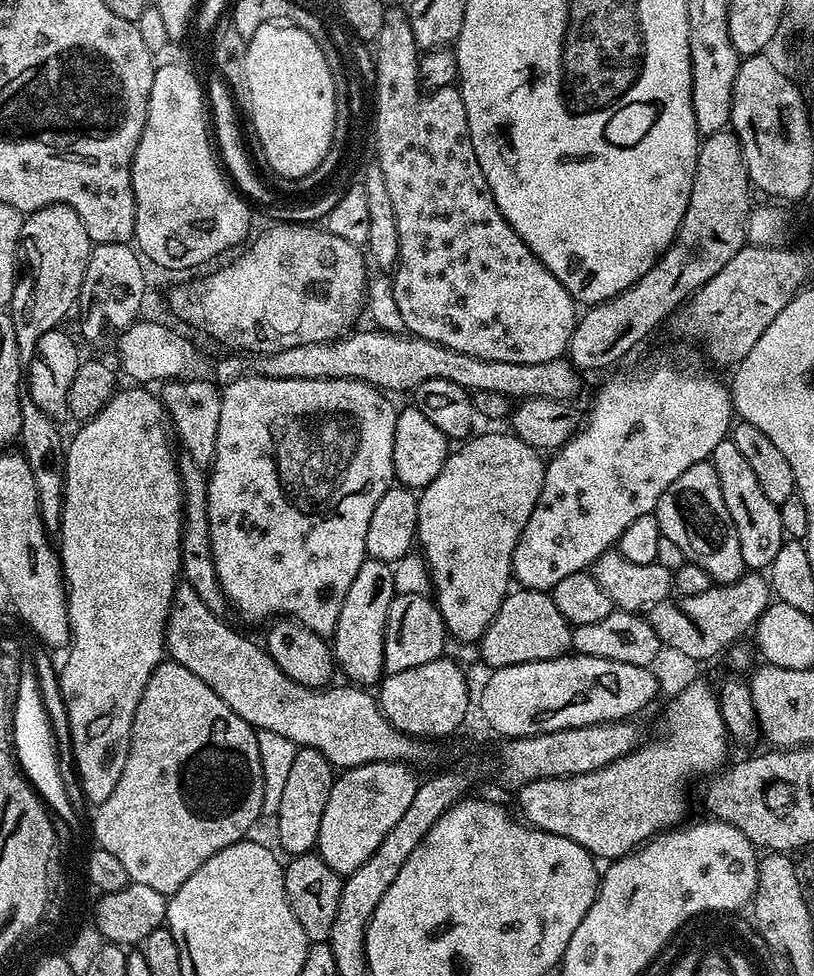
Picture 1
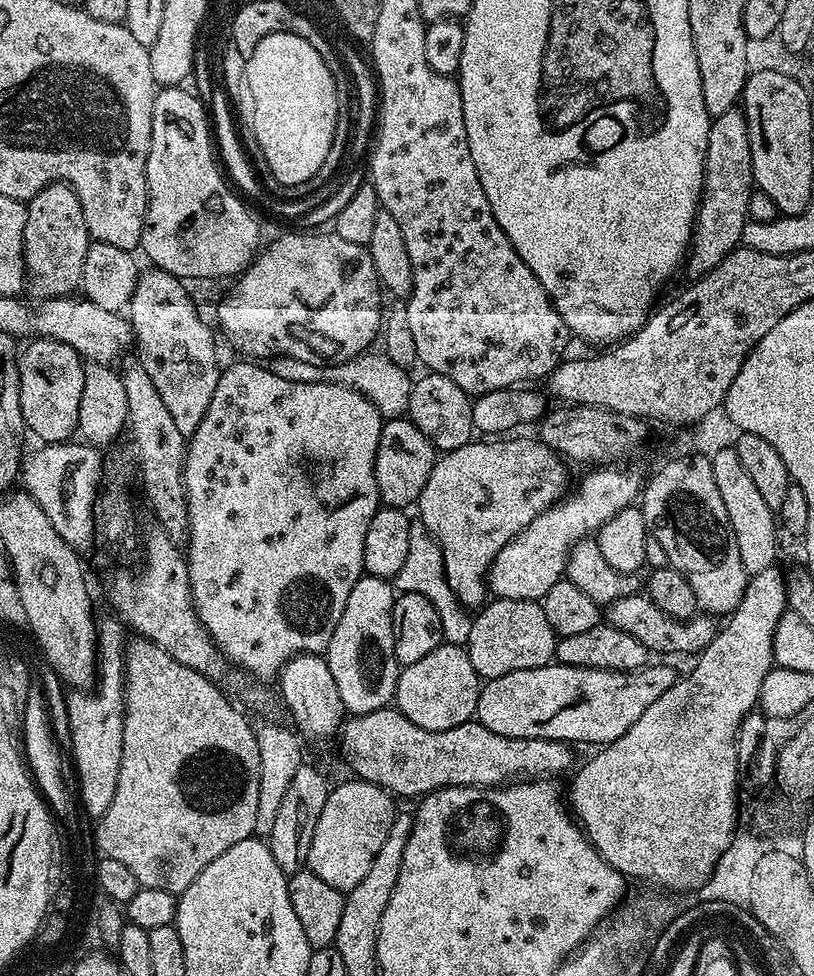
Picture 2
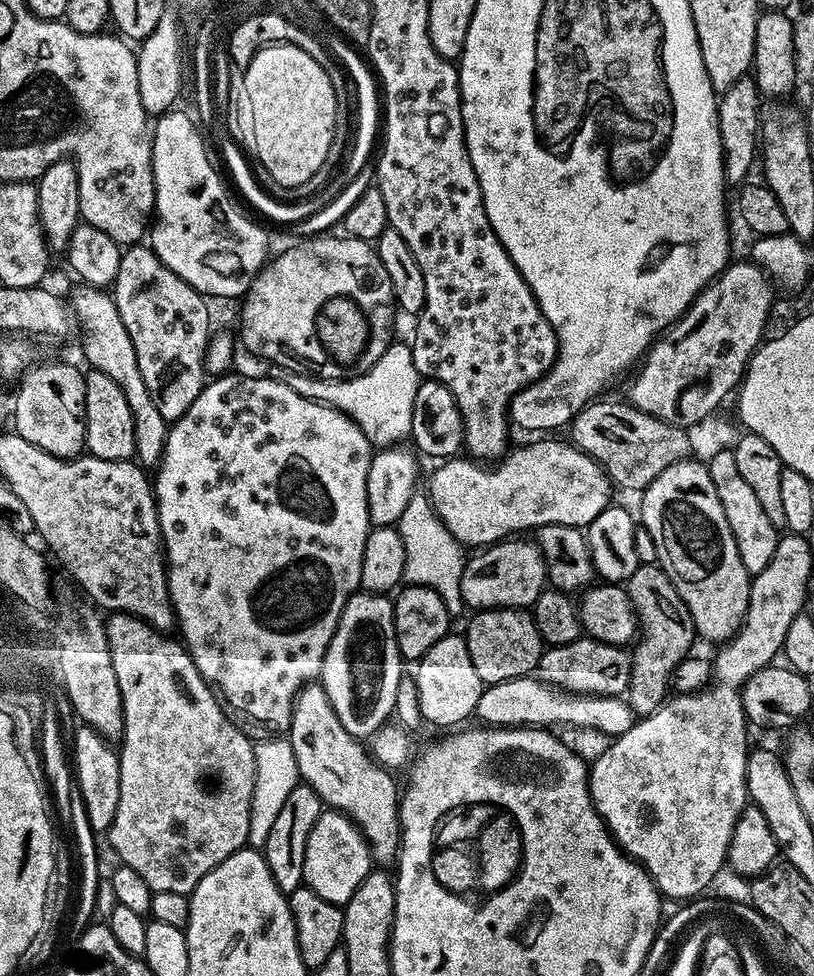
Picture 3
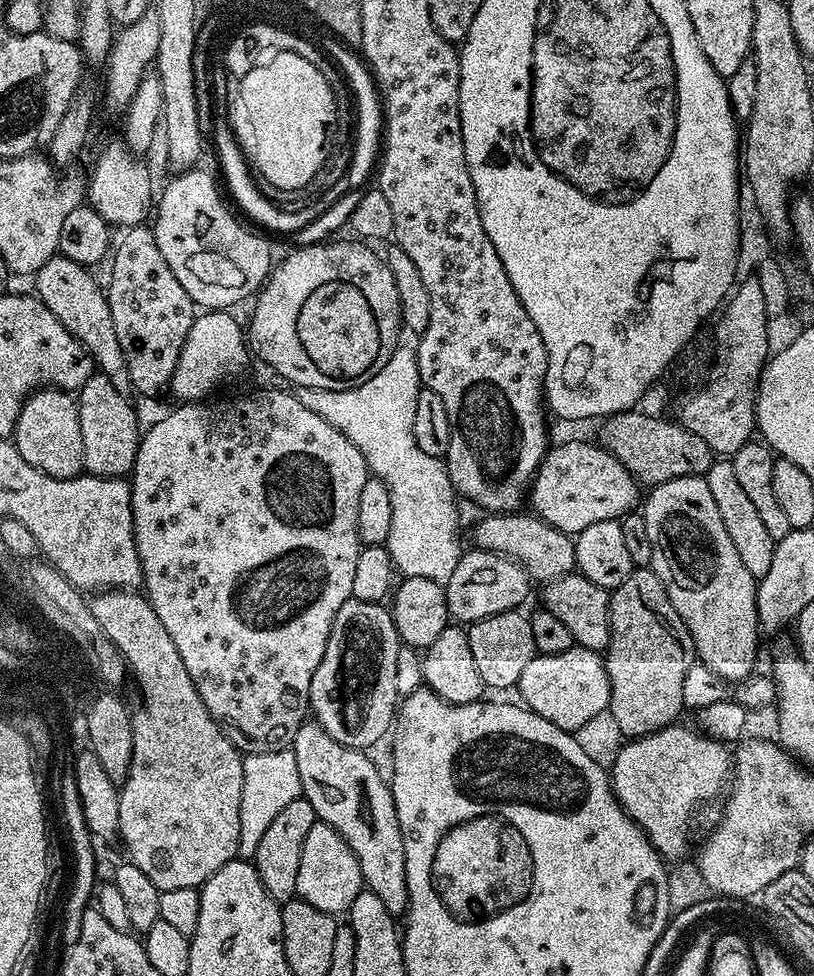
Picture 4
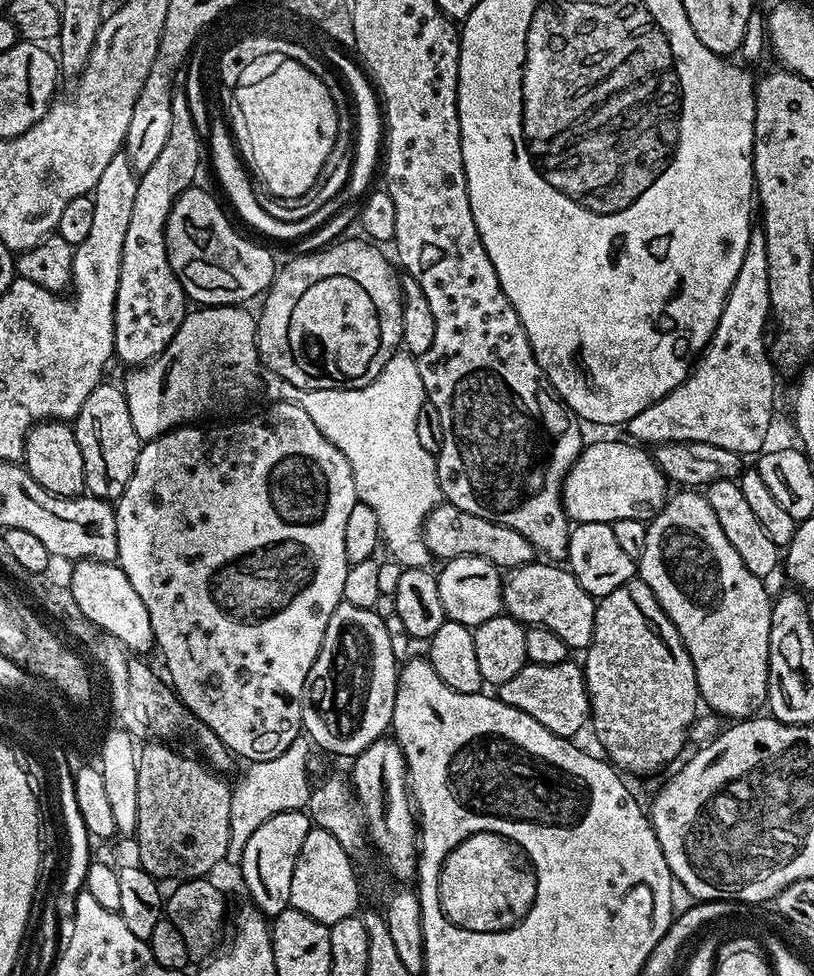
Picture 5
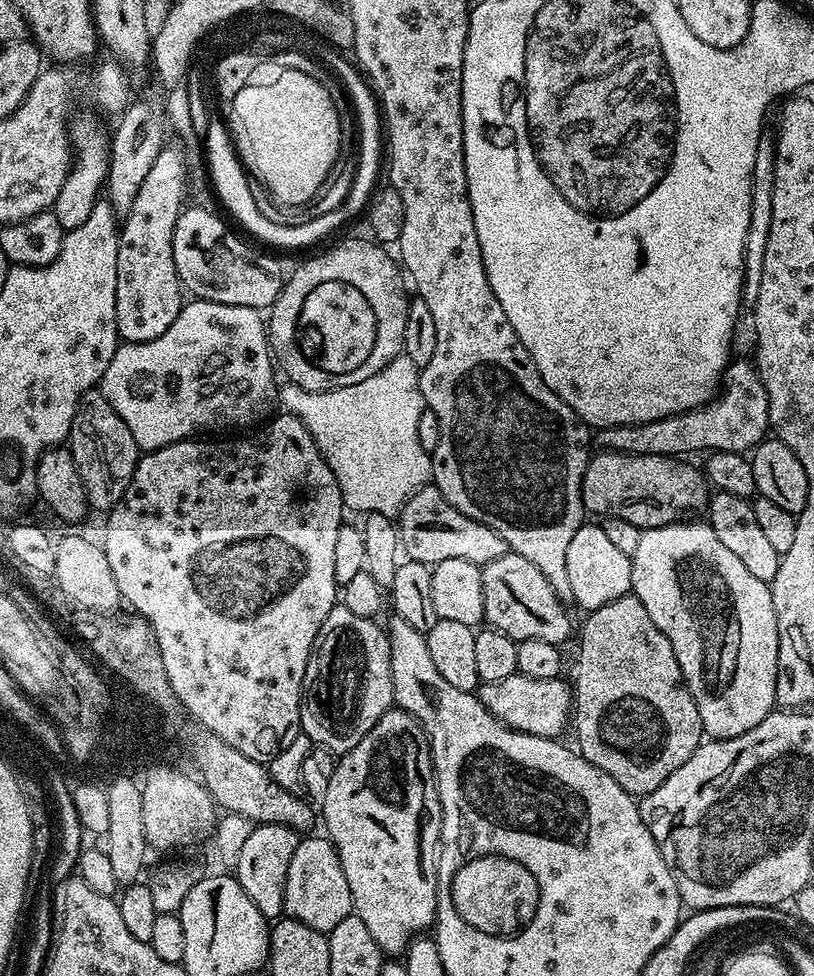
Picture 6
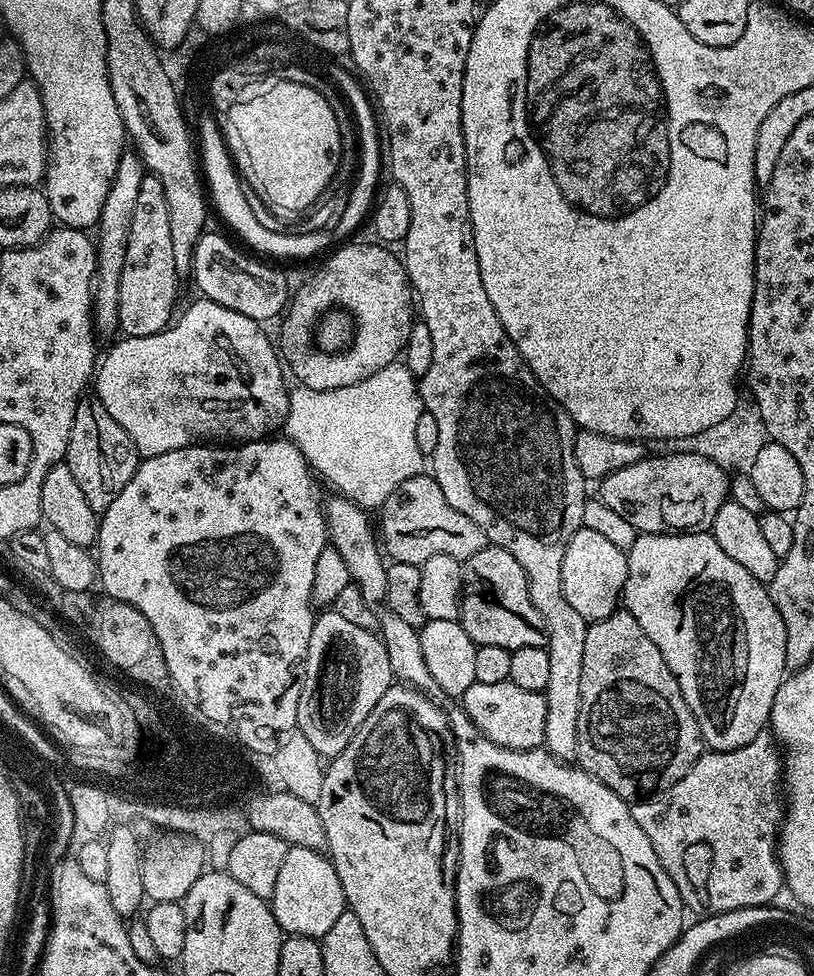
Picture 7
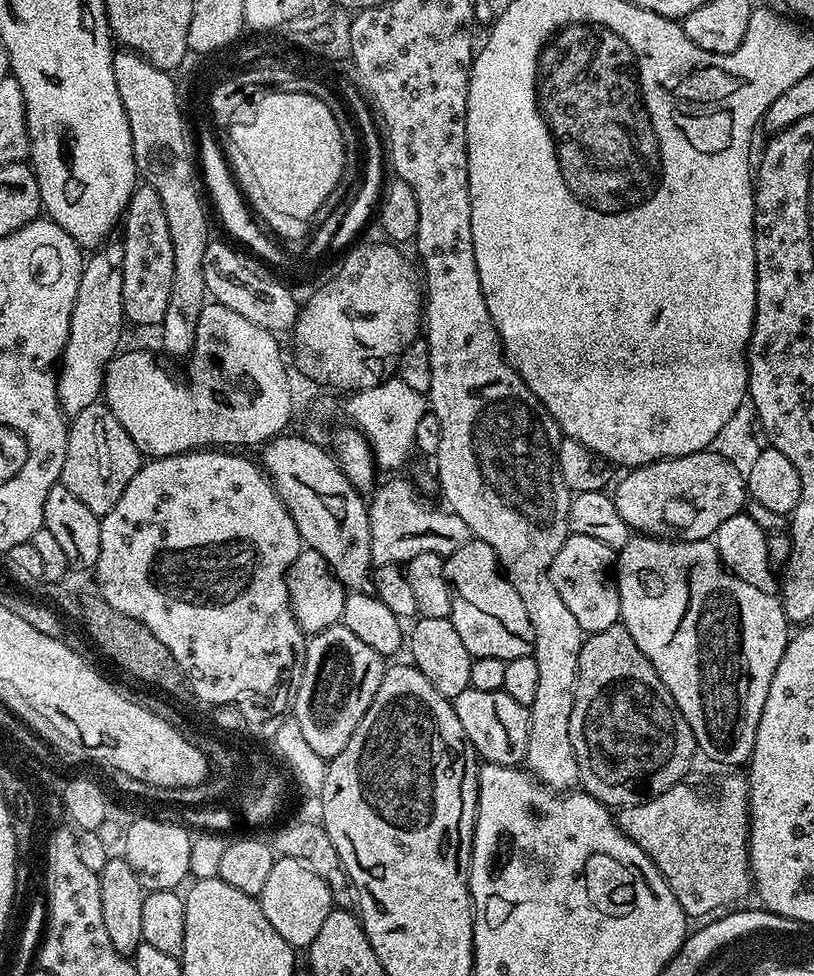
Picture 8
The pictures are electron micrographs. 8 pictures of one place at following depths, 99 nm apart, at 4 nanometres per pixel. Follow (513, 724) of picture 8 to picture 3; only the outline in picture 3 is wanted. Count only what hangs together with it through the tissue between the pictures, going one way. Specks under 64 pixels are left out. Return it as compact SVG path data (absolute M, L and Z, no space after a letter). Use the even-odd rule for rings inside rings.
M587 634L569 644L545 647L538 669L539 679L553 688L578 695L614 697L623 697L627 693L631 673L632 658L627 647L594 640Z

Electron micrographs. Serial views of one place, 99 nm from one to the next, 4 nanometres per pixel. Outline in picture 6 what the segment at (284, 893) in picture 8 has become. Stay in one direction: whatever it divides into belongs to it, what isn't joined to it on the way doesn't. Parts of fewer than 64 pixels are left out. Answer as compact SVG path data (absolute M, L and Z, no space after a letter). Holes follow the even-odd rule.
M312 835L301 839L298 850L294 850L294 858L290 858L290 870L286 870L284 916L306 922L306 926L327 934L342 922L342 918L353 915L352 899L346 874L342 874L342 862L332 841L323 835Z

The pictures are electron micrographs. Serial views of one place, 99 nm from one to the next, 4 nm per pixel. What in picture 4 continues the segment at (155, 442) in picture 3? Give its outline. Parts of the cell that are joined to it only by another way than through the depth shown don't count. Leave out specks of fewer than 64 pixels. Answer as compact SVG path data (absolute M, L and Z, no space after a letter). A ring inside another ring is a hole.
M59 254L52 256L34 273L36 280L35 295L74 334L74 338L92 357L93 365L99 375L110 378L114 386L122 393L132 388L132 379L126 366L126 358L122 354L122 346L118 342L118 334L114 334L114 318L110 318L110 306L105 289L91 276L89 269L83 264Z

